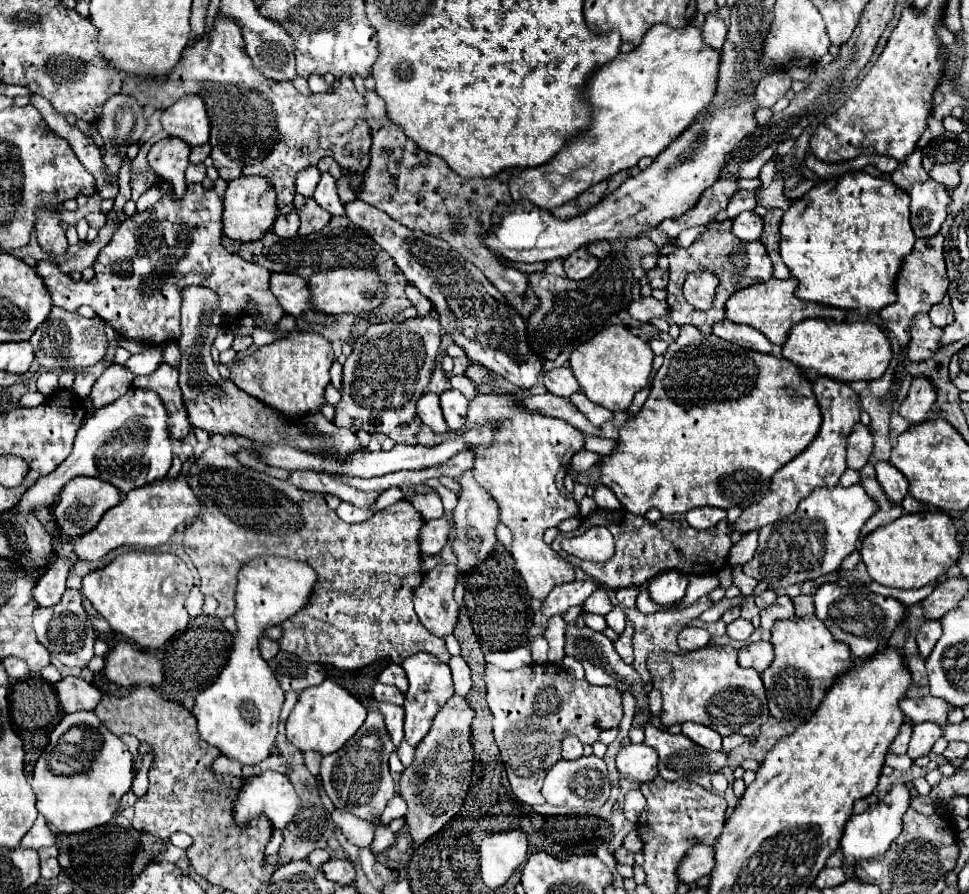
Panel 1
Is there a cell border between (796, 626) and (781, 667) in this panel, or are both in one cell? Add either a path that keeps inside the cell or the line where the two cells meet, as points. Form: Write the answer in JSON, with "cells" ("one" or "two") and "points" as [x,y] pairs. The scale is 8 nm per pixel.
{"cells":"one","points":[[786,647]]}

